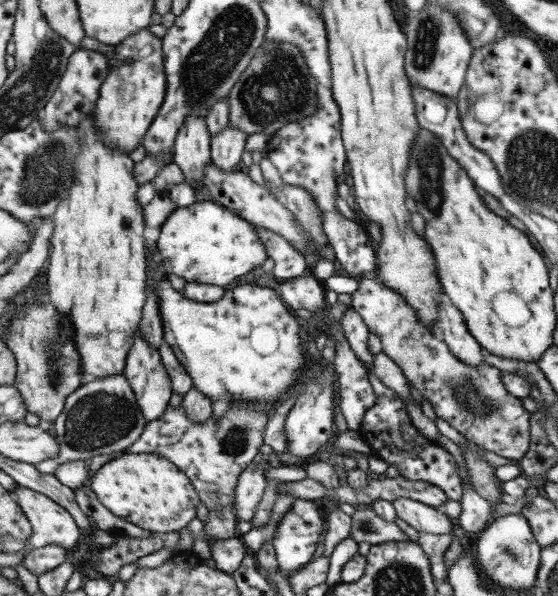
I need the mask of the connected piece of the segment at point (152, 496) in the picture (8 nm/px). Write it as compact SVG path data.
M124 453L103 466L91 487L115 516L162 535L186 528L197 518L197 505L202 502L189 477L175 463L155 453Z

